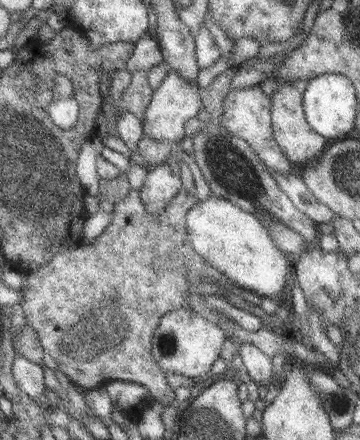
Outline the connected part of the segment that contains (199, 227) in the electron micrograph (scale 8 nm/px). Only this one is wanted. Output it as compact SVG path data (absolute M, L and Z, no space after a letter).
M211 195L186 212L185 231L190 241L188 247L230 283L262 298L276 301L280 297L293 261L272 243L268 230L257 216Z

